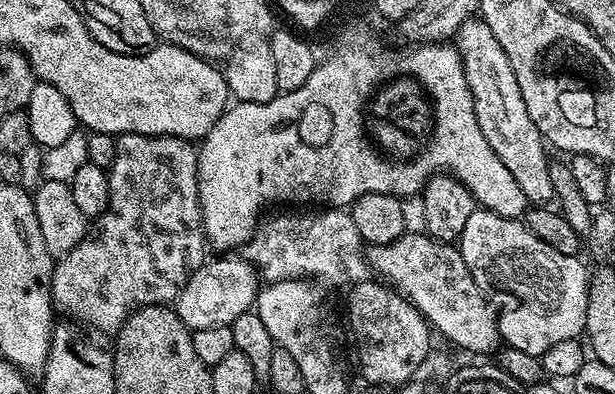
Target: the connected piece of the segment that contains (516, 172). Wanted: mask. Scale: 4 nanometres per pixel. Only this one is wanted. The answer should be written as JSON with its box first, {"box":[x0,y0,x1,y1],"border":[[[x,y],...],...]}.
{"box":[456,19,553,202],"border":[[[481,19],[465,21],[458,28],[456,48],[462,60],[464,75],[468,79],[468,91],[472,91],[476,123],[480,123],[480,132],[484,134],[484,139],[488,139],[488,147],[492,147],[500,163],[508,167],[512,179],[516,179],[516,187],[524,191],[527,202],[553,202],[552,175],[548,175],[551,158],[546,157],[547,142],[536,127],[536,123],[532,123],[528,107],[524,107],[524,95],[520,95],[520,83],[516,83],[512,63],[508,63],[504,47],[500,47],[496,35],[492,35],[492,27],[488,27],[488,23],[484,23]]]}

